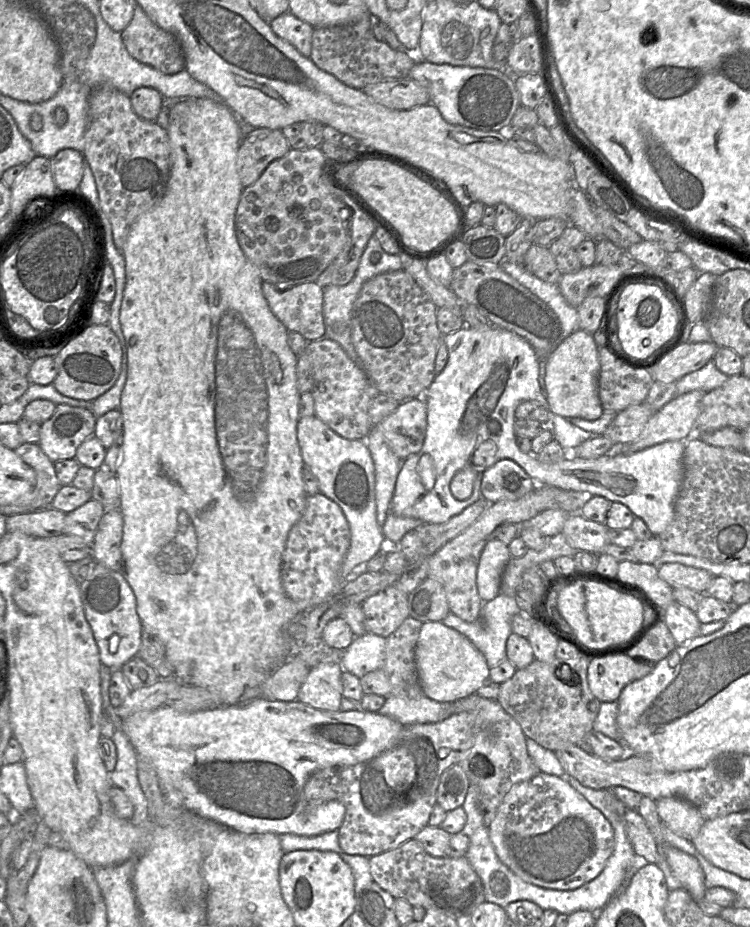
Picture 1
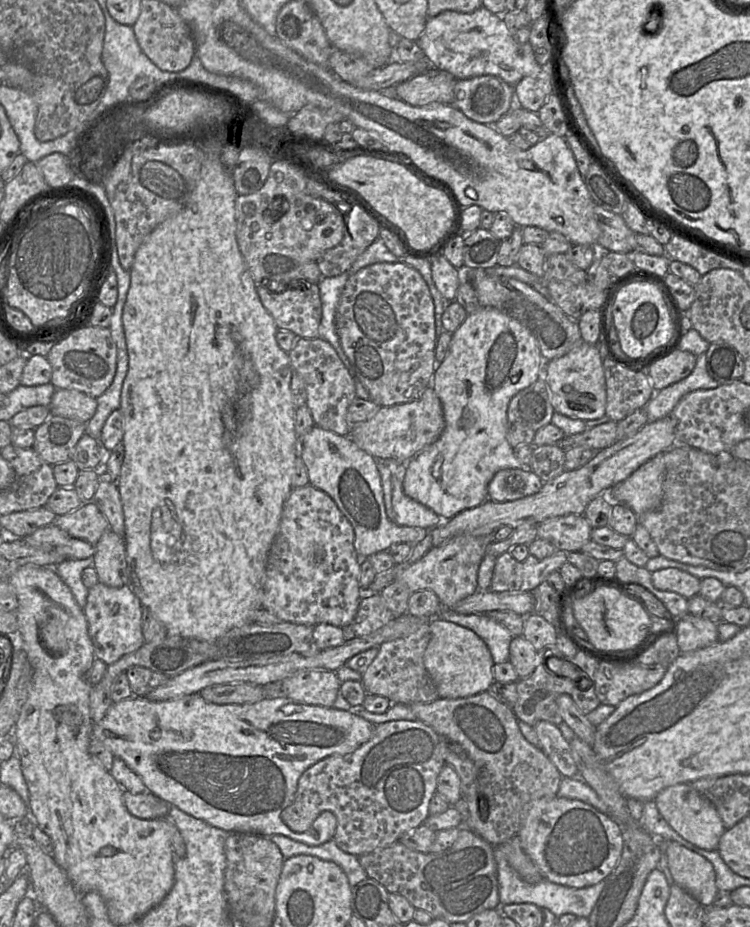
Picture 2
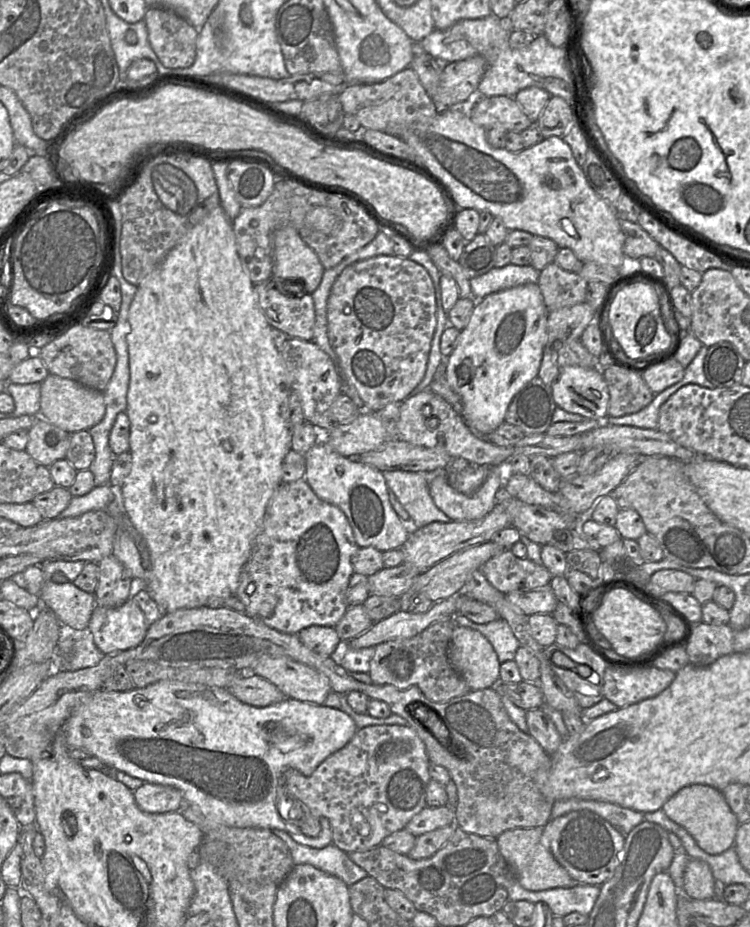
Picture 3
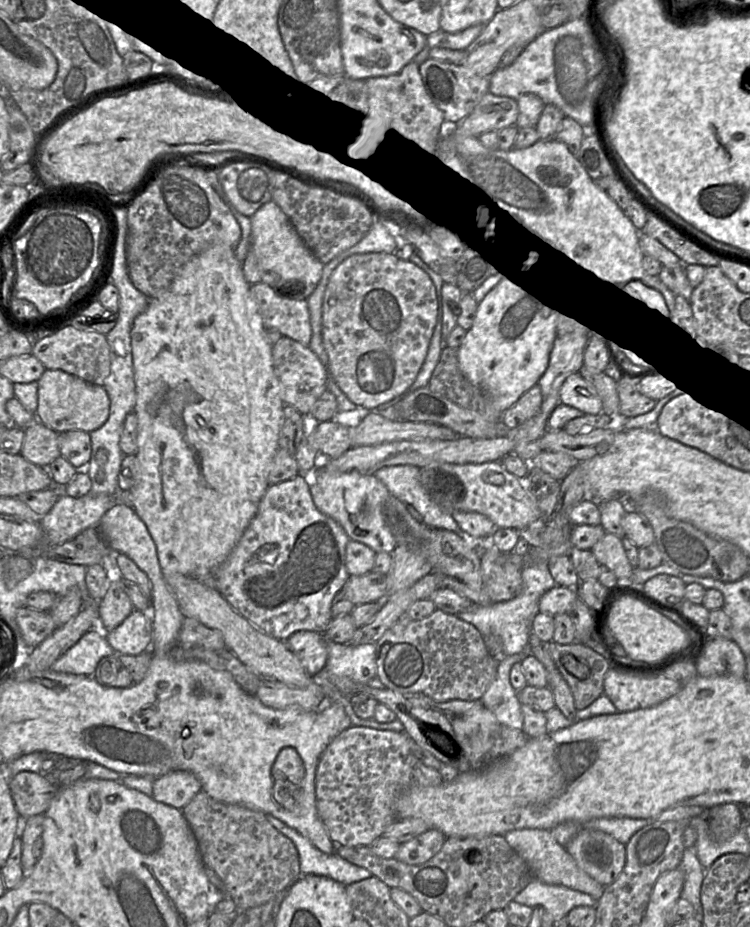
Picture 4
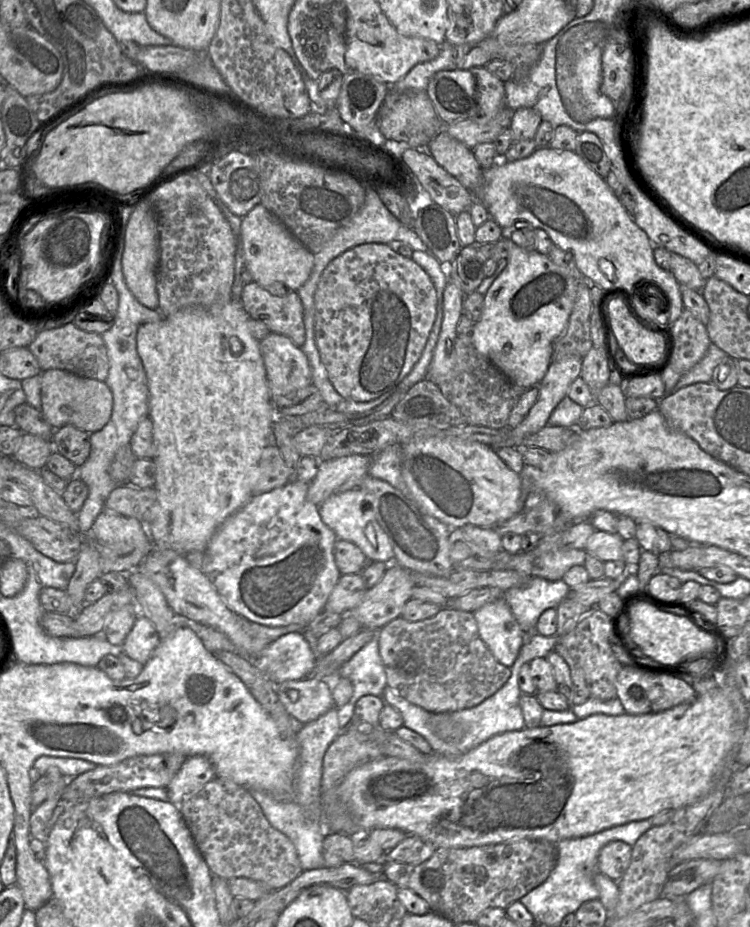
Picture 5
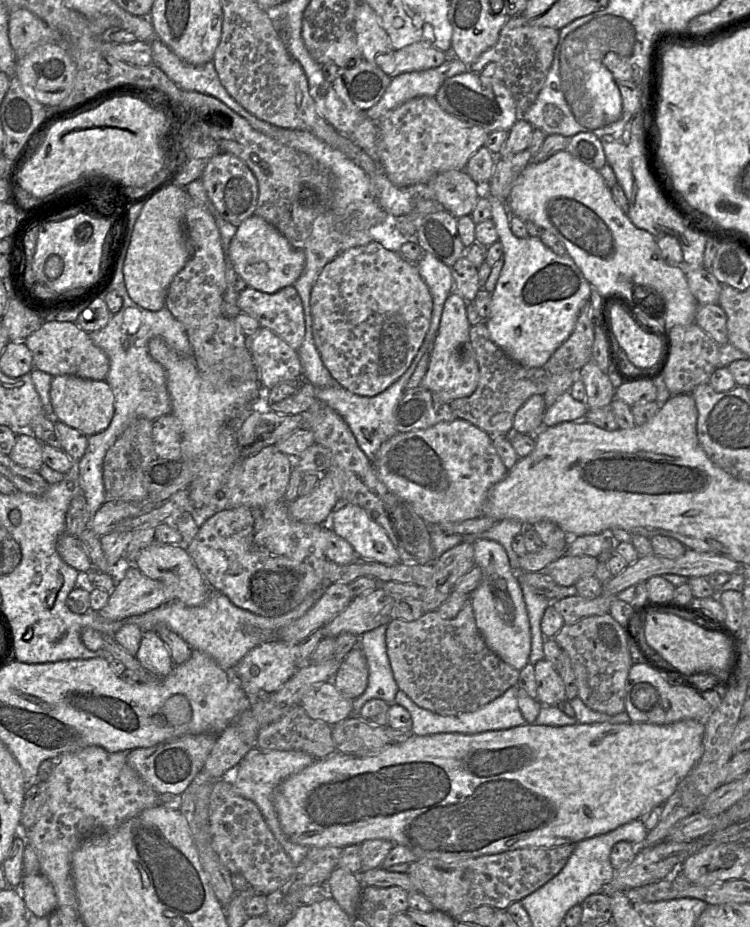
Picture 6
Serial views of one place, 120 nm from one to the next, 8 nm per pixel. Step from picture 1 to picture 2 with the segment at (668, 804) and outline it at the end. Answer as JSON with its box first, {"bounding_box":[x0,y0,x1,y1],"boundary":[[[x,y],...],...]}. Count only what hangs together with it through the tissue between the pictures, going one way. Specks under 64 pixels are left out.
{"bounding_box":[654,783,726,850],"boundary":[[[683,783],[668,787],[658,793],[654,802],[665,821],[682,838],[703,850],[717,850],[720,838],[726,829],[715,806],[691,784]]]}

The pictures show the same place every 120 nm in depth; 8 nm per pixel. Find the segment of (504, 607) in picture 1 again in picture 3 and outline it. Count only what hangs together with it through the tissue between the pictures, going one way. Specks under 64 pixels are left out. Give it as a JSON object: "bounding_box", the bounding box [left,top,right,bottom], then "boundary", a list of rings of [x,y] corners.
{"bounding_box":[453,614,520,663],"boundary":[[[456,614],[453,621],[460,626],[480,632],[494,648],[500,663],[512,661],[520,646],[509,624],[502,618],[484,624],[477,624],[461,614]]]}

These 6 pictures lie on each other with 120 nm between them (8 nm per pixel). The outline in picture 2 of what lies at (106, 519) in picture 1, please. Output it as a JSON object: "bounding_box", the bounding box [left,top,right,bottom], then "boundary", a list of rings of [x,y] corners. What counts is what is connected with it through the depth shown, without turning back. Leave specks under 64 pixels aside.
{"bounding_box":[93,529,129,587],"boundary":[[[111,529],[105,531],[95,545],[93,558],[99,582],[111,587],[129,585],[123,537]]]}

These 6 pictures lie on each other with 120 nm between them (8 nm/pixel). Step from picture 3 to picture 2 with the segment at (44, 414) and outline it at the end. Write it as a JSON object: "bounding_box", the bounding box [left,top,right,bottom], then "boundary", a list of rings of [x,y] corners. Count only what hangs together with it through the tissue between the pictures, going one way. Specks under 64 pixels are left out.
{"bounding_box":[49,389,96,423],"boundary":[[[56,389],[49,406],[51,415],[87,423],[95,414],[96,398],[73,389]]]}

